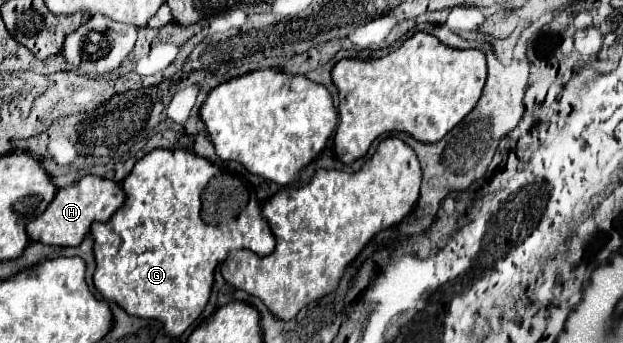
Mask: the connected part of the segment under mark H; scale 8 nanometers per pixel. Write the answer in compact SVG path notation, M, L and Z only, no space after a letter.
M85 175L77 183L57 189L57 193L55 193L53 201L49 203L49 207L45 209L45 213L27 225L27 237L31 241L39 241L45 245L75 247L89 233L91 223L109 221L109 217L123 203L125 203L125 193L123 193L119 183L97 177L97 175Z

